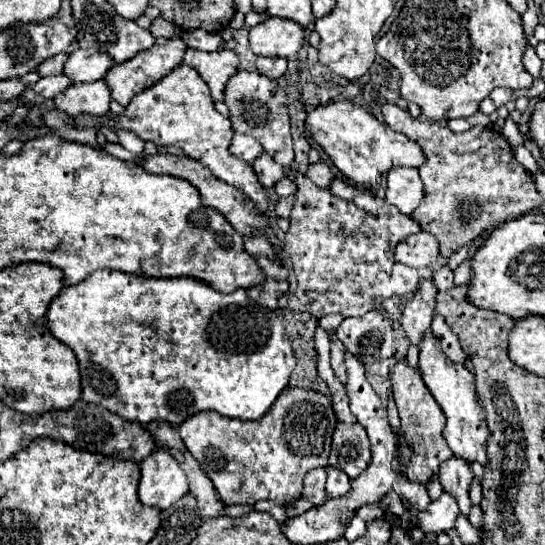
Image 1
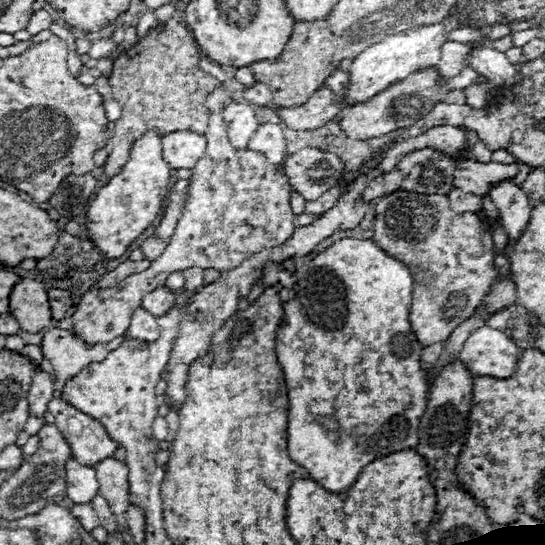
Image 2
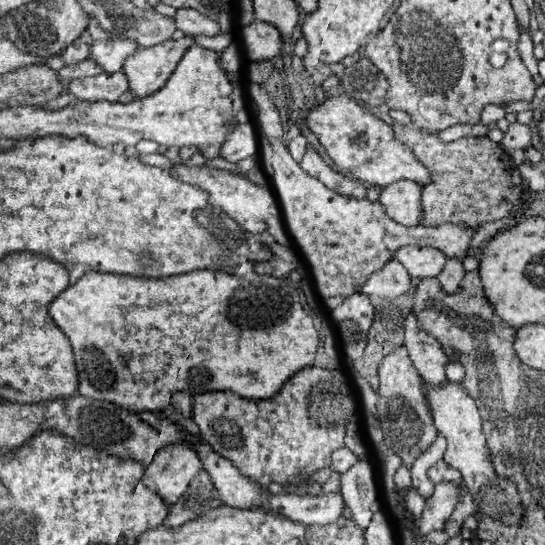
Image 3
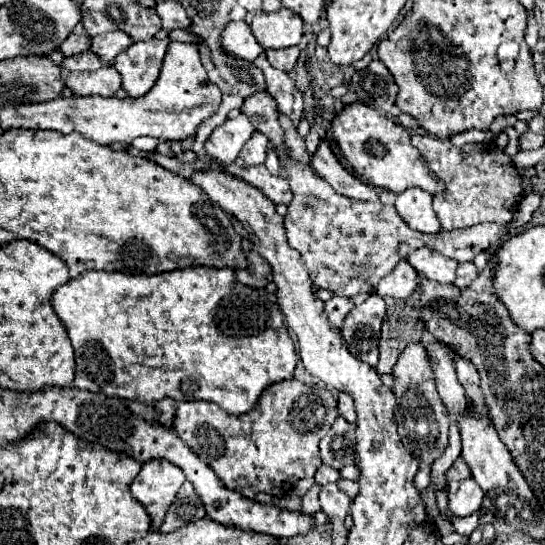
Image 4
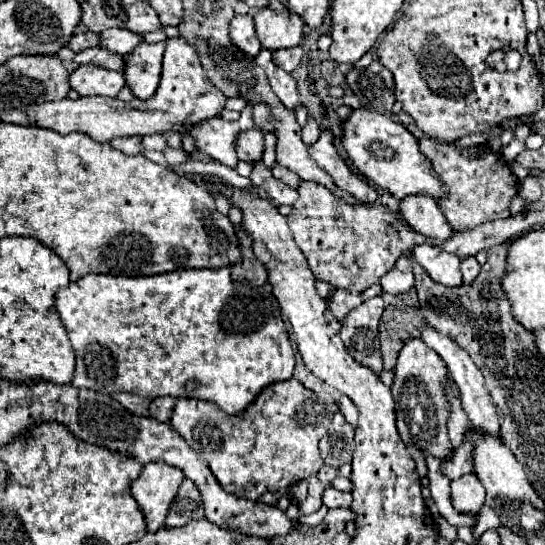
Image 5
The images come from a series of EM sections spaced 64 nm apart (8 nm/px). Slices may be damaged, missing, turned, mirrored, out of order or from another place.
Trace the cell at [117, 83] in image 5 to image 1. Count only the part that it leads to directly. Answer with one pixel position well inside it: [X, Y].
[93, 99]

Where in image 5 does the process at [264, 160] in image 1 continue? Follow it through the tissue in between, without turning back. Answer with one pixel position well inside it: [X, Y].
[251, 144]

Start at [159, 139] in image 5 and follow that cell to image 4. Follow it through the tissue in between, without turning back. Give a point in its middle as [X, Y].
[145, 145]

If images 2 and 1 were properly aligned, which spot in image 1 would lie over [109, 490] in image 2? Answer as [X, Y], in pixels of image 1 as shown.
[82, 89]

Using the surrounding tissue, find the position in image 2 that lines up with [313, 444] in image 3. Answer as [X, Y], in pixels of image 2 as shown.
[451, 225]

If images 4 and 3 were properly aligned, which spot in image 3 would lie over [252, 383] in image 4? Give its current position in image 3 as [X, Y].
[271, 371]

